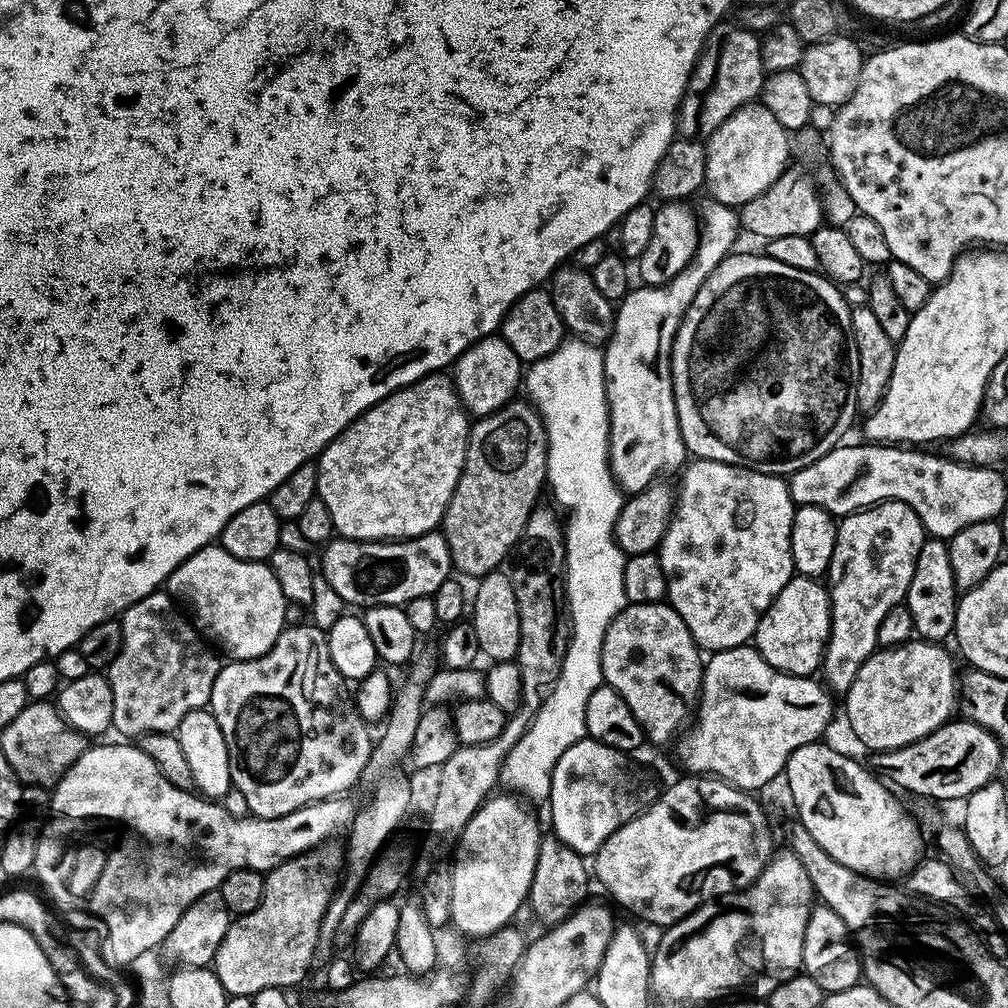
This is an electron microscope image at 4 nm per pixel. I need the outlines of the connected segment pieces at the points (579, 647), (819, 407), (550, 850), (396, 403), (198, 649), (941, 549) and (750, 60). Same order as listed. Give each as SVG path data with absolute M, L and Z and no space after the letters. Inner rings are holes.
M565 338L546 358L531 361L527 365L522 384L525 389L528 387L527 399L540 413L544 421L544 433L548 436L547 487L552 487L552 496L557 500L555 503L568 511L568 520L566 516L563 521L564 594L566 612L570 617L570 639L566 658L560 663L560 674L539 701L540 709L532 725L516 736L514 746L506 754L501 766L500 780L505 789L519 794L525 801L544 806L550 798L550 782L554 778L554 766L558 766L558 758L562 758L562 754L566 754L574 742L588 736L586 702L590 702L590 694L602 684L600 659L604 635L610 622L628 604L626 590L622 586L626 557L616 541L616 523L626 496L616 485L608 465L608 395L604 385L603 351L593 341Z
M731 254L713 270L698 290L672 343L672 389L685 449L702 460L736 464L739 468L753 468L755 472L787 478L793 472L802 470L802 466L818 462L822 454L837 447L847 437L844 435L856 416L858 420L856 379L859 365L856 339L852 334L852 308L833 281L819 271L794 270L794 266L785 266L783 262L763 254ZM772 272L792 274L792 282L798 286L794 296L802 300L810 298L812 312L800 314L800 320L794 322L796 314L792 312L792 300L780 302L790 306L786 310L788 322L774 320L770 310L770 314L766 312L766 318L760 318L760 324L766 326L760 330L762 338L750 340L746 330L754 332L756 326L746 328L746 322L756 322L756 318L750 318L744 302L750 290L752 308L756 304L764 304L764 298L770 298L772 292L778 292L774 290L778 286L778 278L774 278L776 274Z
M544 834L538 847L537 866L529 888L527 907L532 907L533 914L544 923L544 926L560 924L589 899L588 876L590 880L590 864L585 857L570 850L570 846L566 846L566 842L562 842L554 834Z
M443 371L430 372L421 380L399 388L391 392L384 400L379 400L372 408L367 408L357 420L348 425L344 431L335 436L332 441L324 447L324 451L318 457L318 471L316 474L316 495L326 507L330 509L330 518L334 518L336 532L345 540L411 540L413 536L421 536L427 532L441 527L444 515L448 509L450 498L458 486L458 478L464 469L464 459L468 449L468 433L470 431L470 416L466 411L464 403L460 401L456 393L456 385L451 375Z
M157 590L146 598L129 604L119 617L122 650L106 670L106 675L114 690L112 728L124 735L121 737L144 736L147 732L175 733L176 727L182 722L182 718L186 718L186 714L190 714L190 710L209 707L214 678L218 678L222 660L216 657L217 649L201 635L195 623L185 613L184 617L176 607L177 601L167 591Z
M939 538L925 539L918 552L914 578L910 578L906 603L910 618L914 618L915 635L922 640L944 642L956 631L956 605L958 589L954 582L954 570L950 567L950 550L947 543Z
M724 22L713 31L701 57L692 69L688 89L678 113L678 132L684 138L707 138L742 106L753 103L764 88L766 69L762 62L761 37L739 23Z

